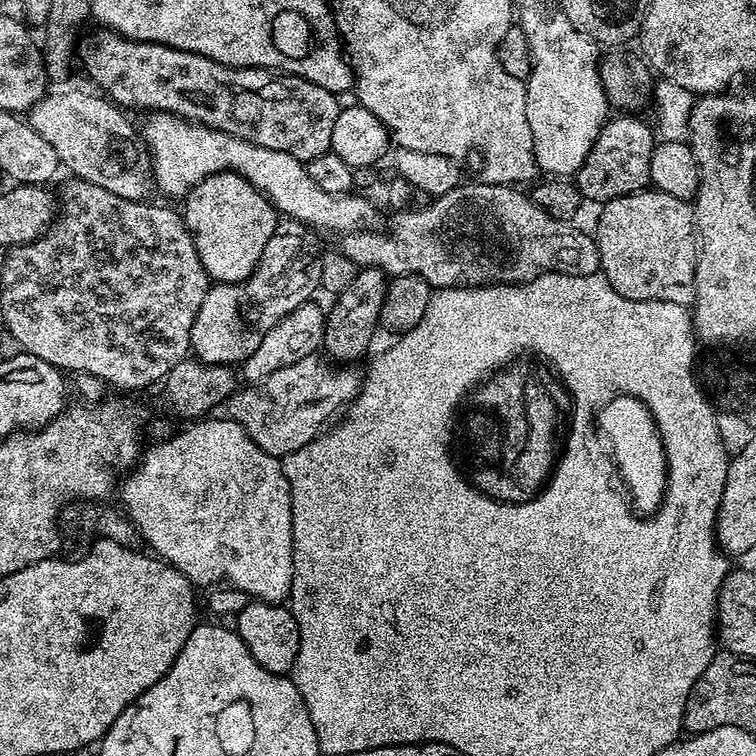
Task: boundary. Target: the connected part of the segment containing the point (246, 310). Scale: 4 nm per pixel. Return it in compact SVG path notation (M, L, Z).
M277 231L275 236L266 242L258 266L248 275L242 284L213 283L202 302L202 310L196 315L196 329L192 331L192 352L195 359L202 364L243 365L245 360L262 346L262 338L272 327L298 306L309 303L320 288L322 278L321 249L316 249L304 236L296 232Z

